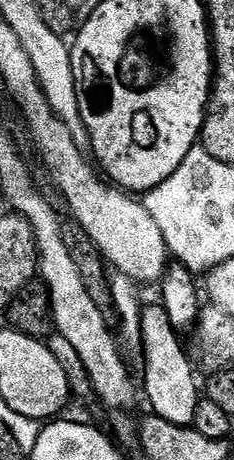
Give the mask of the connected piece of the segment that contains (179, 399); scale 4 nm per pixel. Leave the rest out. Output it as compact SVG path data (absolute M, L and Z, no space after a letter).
M145 304L140 315L140 347L142 358L144 357L144 385L142 381L142 393L148 396L148 405L155 416L166 419L166 423L191 426L194 419L194 407L202 400L202 389L196 386L196 377L192 374L192 365L188 362L188 355L182 349L180 343L181 334L171 325L164 306Z

